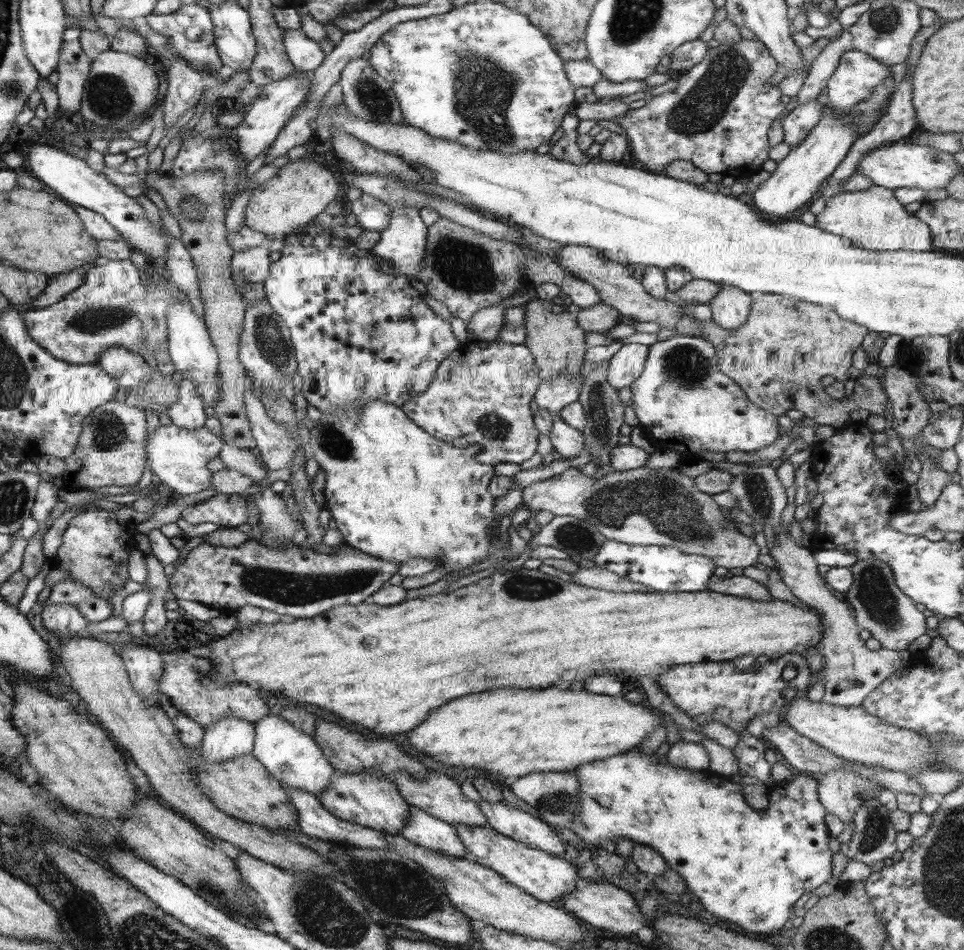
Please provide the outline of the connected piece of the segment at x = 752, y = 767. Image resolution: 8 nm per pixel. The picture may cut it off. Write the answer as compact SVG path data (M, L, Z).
M746 727L738 732L738 745L733 750L743 775L755 776L766 784L772 765L764 757L769 745L760 737L750 735Z

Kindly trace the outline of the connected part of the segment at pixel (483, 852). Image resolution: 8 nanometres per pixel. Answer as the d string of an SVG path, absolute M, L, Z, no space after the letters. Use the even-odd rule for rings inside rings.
M457 824L455 829L466 850L476 857L478 864L494 870L508 882L525 890L540 902L560 905L561 898L565 894L570 894L577 889L580 876L569 857L558 857L537 848L530 848L523 842L516 842L496 832L488 824L486 826Z

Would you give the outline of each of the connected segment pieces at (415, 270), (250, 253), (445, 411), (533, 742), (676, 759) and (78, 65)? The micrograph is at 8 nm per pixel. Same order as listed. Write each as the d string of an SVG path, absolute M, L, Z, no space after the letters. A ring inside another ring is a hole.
M392 208L389 225L380 231L380 240L370 249L394 264L399 273L418 277L427 245L427 227L418 208Z
M267 245L253 246L244 252L235 252L231 259L232 278L237 285L237 291L242 294L246 283L264 283L269 277L270 252Z
M471 340L450 353L438 365L426 392L407 400L401 409L428 434L458 448L473 450L478 462L490 466L504 462L521 465L536 454L539 430L533 421L530 402L541 383L540 369L525 344Z
M558 688L542 690L492 690L480 694L468 694L456 698L446 706L434 710L420 726L410 730L408 744L442 762L444 766L478 768L500 776L526 776L532 772L572 772L582 763L600 762L610 755L622 754L639 747L642 740L652 734L660 725L662 718L650 712L640 702L634 704L622 698L610 698L602 694L590 694L586 690L572 692Z
M680 741L673 744L666 755L666 760L675 767L689 771L708 770L710 757L702 744Z
M67 28L62 40L60 62L56 72L58 80L55 82L59 111L62 114L79 111L85 82L90 75L91 61L82 51L80 33L78 28Z

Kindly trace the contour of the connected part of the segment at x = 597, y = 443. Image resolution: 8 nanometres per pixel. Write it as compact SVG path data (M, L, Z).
M609 361L586 364L583 372L583 381L577 401L582 404L586 413L587 423L582 434L585 440L585 450L591 456L591 461L580 470L582 474L600 480L606 474L610 474L612 469L611 450L618 446L620 437L619 428L625 422L625 407L619 395L619 389L614 388L607 379Z

